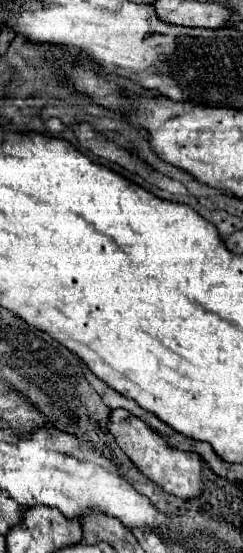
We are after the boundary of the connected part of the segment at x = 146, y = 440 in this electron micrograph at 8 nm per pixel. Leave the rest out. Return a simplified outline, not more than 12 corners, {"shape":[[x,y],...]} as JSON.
{"shape":[[126,409],[110,413],[118,447],[176,497],[202,491],[198,453],[166,439]]}

